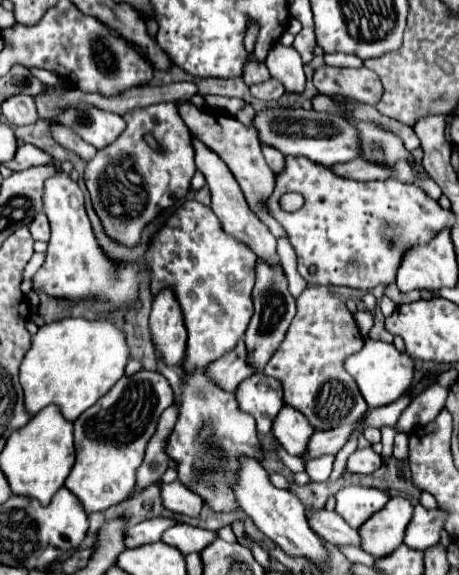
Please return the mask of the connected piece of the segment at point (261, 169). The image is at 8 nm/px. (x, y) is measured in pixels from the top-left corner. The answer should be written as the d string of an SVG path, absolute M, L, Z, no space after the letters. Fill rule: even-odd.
M185 103L179 107L179 115L183 117L185 125L189 127L191 135L199 137L209 149L213 149L225 163L227 167L231 169L231 173L235 175L235 179L239 181L241 185L241 191L251 207L251 211L269 227L269 231L275 235L275 237L285 237L285 231L281 225L277 225L277 221L265 211L265 201L267 197L273 193L273 187L275 187L275 175L273 171L269 169L269 165L265 163L263 159L263 153L261 153L261 145L259 145L259 139L257 139L257 129L253 127L245 127L243 123L239 123L235 117L229 117L229 115L223 115L223 113L213 113L213 111L199 111L195 105L191 103Z

